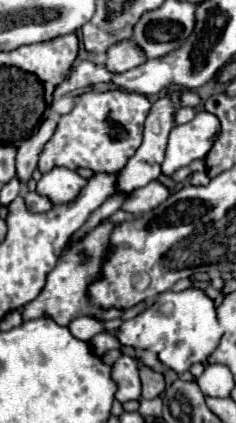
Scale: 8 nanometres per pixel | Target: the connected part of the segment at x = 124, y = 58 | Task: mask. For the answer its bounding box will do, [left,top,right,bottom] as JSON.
[105,40,145,74]

